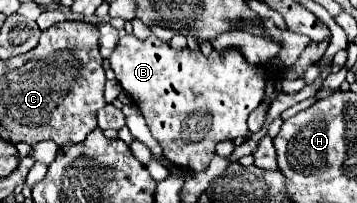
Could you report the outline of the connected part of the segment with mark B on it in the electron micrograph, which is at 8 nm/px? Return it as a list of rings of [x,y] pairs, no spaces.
[[[134,35],[122,37],[110,63],[118,83],[144,115],[152,137],[162,145],[166,159],[188,173],[208,169],[216,143],[250,137],[246,119],[264,99],[266,79],[276,77],[272,69],[250,65],[236,49],[202,55],[200,49],[172,49],[154,35],[144,41]]]

